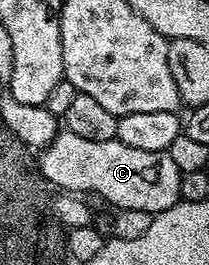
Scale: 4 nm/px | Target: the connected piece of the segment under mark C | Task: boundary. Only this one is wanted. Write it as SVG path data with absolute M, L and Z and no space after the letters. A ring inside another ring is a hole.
M59 132L41 154L42 176L51 187L60 186L64 192L100 192L115 211L139 210L156 215L180 201L183 174L167 151L144 152L141 148L128 148L128 144L117 140L97 142Z

